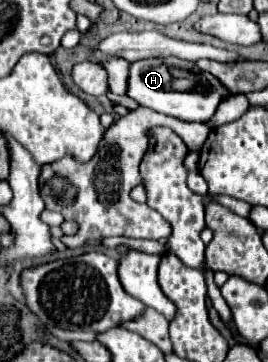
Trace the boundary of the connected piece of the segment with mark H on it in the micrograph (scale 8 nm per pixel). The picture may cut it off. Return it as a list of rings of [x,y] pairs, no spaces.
[[[178,57],[142,59],[130,65],[128,97],[136,99],[142,107],[154,109],[158,113],[182,121],[202,121],[202,123],[210,121],[210,117],[214,117],[214,113],[218,111],[218,101],[222,101],[222,97],[228,95],[230,91],[226,91],[224,85],[212,73],[206,73],[198,69],[194,63],[186,63]]]

